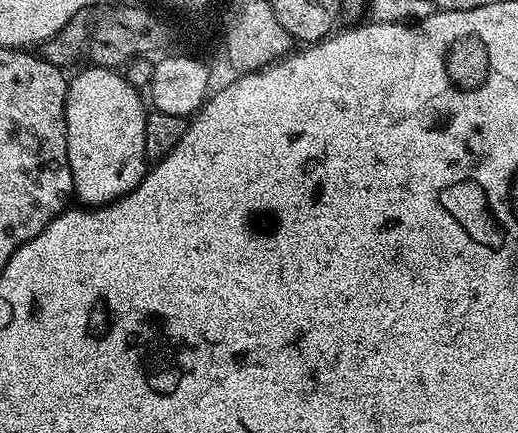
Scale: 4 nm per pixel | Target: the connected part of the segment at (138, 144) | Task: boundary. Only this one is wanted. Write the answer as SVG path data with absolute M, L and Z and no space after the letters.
M89 66L90 68L86 68L83 70L82 73L79 74L78 77L75 78L75 80L71 79L69 81L68 87L66 89L66 145L68 146L68 162L70 163L70 169L72 170L72 182L74 183L74 196L77 197L77 199L82 199L79 200L83 205L86 206L101 206L104 204L112 204L114 201L119 200L120 197L122 196L129 196L130 191L132 191L137 184L142 181L142 177L146 175L148 171L148 161L146 158L146 147L144 146L144 130L146 129L146 117L148 115L148 108L147 105L144 103L142 105L142 100L140 97L140 92L139 89L134 88L132 85L129 84L129 82L126 80L125 75L121 71L118 70L111 70L109 68L99 68L97 66Z

